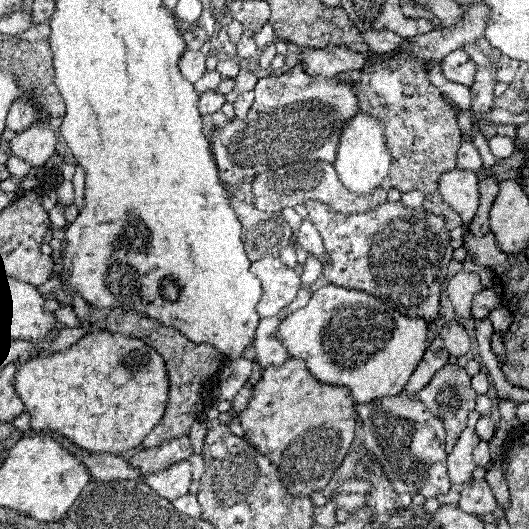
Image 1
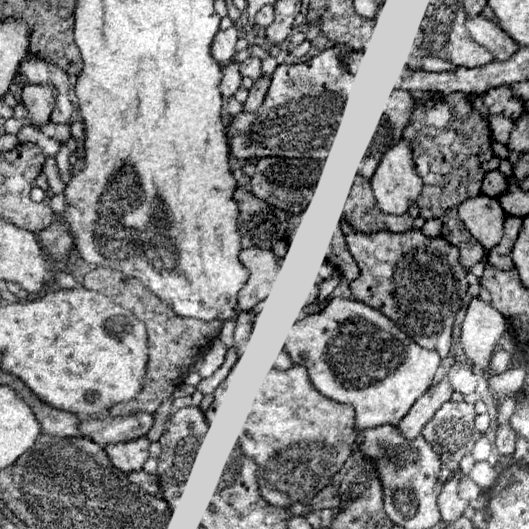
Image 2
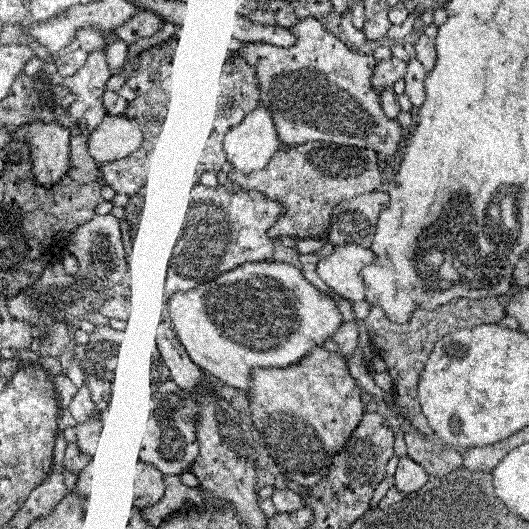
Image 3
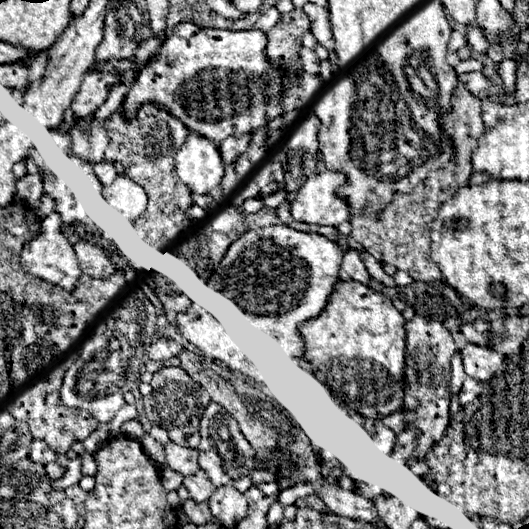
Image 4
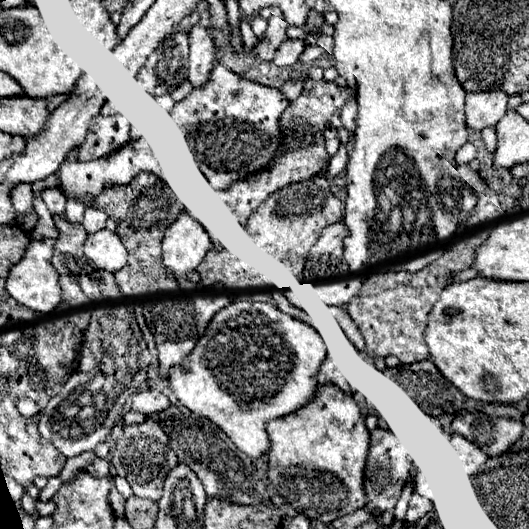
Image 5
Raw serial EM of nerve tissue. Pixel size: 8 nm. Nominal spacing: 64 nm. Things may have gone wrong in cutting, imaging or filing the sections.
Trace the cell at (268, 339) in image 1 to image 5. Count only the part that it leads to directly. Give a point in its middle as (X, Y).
(331, 371)

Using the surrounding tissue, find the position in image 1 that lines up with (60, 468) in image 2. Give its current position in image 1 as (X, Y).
(110, 511)

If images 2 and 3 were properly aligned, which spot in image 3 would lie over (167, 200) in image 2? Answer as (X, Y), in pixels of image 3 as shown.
(451, 221)

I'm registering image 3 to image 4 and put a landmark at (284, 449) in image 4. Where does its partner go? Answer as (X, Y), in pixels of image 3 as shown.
(230, 457)

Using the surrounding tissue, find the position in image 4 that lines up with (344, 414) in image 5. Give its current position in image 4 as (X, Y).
(379, 309)

